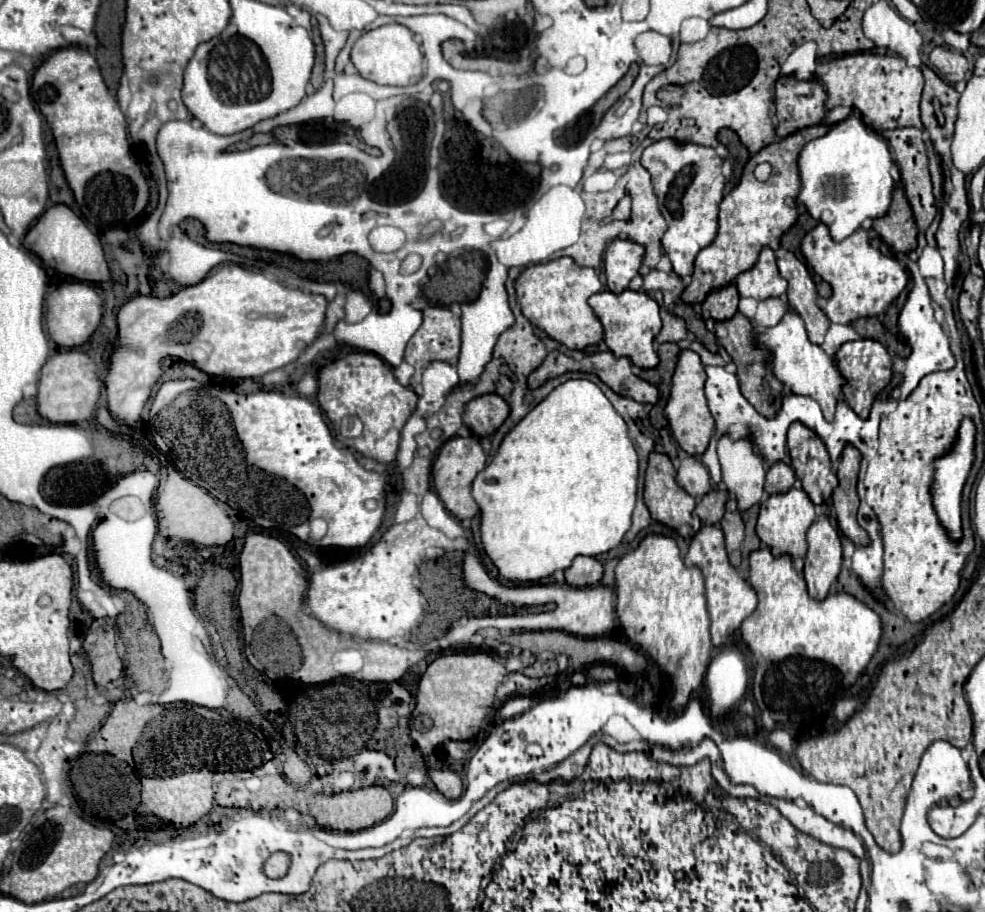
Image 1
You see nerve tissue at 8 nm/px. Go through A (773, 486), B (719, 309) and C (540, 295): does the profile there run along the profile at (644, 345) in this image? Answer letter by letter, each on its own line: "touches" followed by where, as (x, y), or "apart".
A: apart
B: apart
C: touches (595, 312)

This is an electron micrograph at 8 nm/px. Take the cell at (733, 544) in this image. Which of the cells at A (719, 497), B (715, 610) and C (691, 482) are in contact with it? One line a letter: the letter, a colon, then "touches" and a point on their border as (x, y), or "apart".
A: touches (724, 510)
B: touches (725, 547)
C: apart

